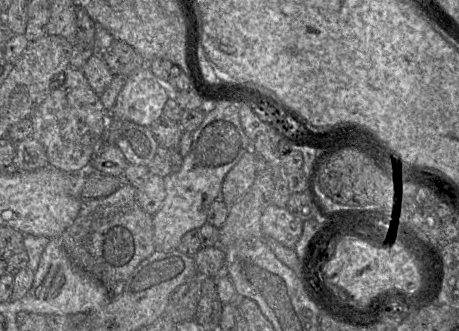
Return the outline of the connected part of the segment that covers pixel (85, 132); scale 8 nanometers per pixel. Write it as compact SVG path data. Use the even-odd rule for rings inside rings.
M69 67L64 75L56 80L56 88L45 101L31 114L32 136L46 149L49 166L67 173L79 173L87 170L100 143L104 140L109 113L104 109L100 96L93 91L83 71Z

